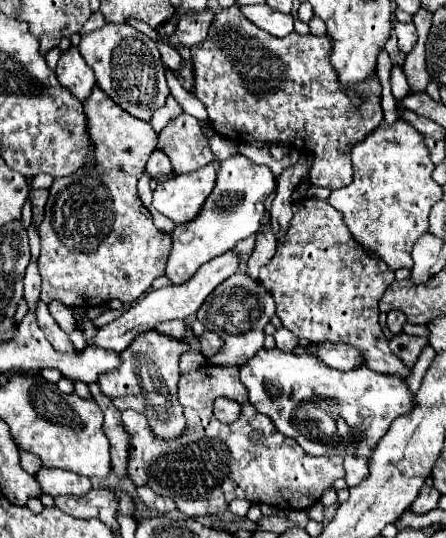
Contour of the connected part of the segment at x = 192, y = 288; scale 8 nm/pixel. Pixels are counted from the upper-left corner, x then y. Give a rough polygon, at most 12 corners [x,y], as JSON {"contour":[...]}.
{"contour":[[236,251],[214,257],[184,285],[140,297],[98,327],[92,345],[120,353],[158,323],[192,317],[226,277]]}

